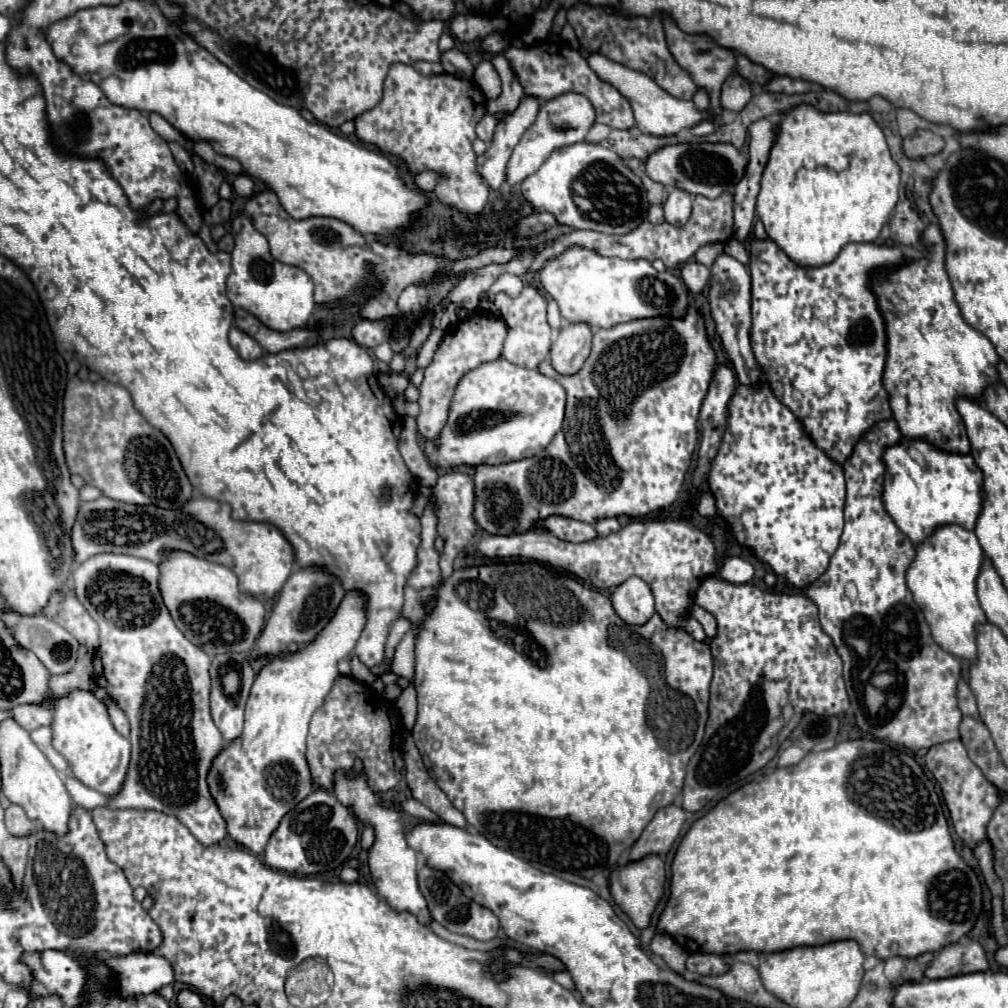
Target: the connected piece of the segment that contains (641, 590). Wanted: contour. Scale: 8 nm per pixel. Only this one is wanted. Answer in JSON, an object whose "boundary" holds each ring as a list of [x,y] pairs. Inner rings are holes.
{"boundary":[[[637,576],[617,586],[611,592],[611,602],[619,618],[627,624],[645,624],[655,612],[651,588]]]}

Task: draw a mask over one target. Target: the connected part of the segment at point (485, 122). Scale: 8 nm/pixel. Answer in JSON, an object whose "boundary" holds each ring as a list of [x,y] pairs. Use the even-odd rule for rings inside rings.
{"boundary":[[[485,116],[479,124],[477,124],[477,138],[481,138],[483,142],[491,142],[493,140],[493,132],[497,126],[497,118],[495,116]]]}

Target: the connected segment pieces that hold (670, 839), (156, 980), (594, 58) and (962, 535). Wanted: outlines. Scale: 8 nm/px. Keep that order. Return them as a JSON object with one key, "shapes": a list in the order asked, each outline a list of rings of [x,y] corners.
{"shapes":[[[[671,804],[667,808],[661,808],[647,824],[639,840],[633,844],[627,862],[637,862],[649,854],[665,856],[681,832],[683,820],[685,812],[679,806]]],[[[153,952],[149,954],[129,954],[125,958],[115,958],[109,954],[101,954],[101,958],[109,964],[109,968],[119,974],[121,996],[137,996],[151,994],[159,988],[175,982],[173,964],[163,956]]],[[[591,54],[587,58],[589,68],[593,68],[593,72],[599,76],[599,80],[615,86],[629,102],[635,114],[635,122],[639,126],[639,130],[643,134],[653,134],[653,136],[671,136],[677,134],[683,128],[691,128],[695,124],[699,124],[701,120],[709,118],[707,112],[699,112],[693,102],[685,102],[685,100],[677,100],[673,96],[669,96],[663,88],[657,88],[657,84],[653,84],[653,80],[649,80],[649,76],[645,76],[643,72],[633,72],[631,68],[625,68],[623,64],[617,64],[601,54]]],[[[949,524],[949,528],[937,528],[929,540],[923,540],[915,548],[917,556],[913,558],[913,564],[909,564],[905,580],[915,602],[925,614],[933,640],[945,652],[973,662],[977,658],[975,626],[987,622],[975,592],[975,578],[983,562],[983,548],[975,532],[957,528],[957,524]]]]}

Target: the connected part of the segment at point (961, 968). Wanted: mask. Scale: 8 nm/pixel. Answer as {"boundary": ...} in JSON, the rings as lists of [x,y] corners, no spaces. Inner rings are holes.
{"boundary":[[[979,942],[951,944],[935,954],[933,964],[927,968],[927,978],[949,978],[969,972],[985,972],[989,968],[985,950]]]}

